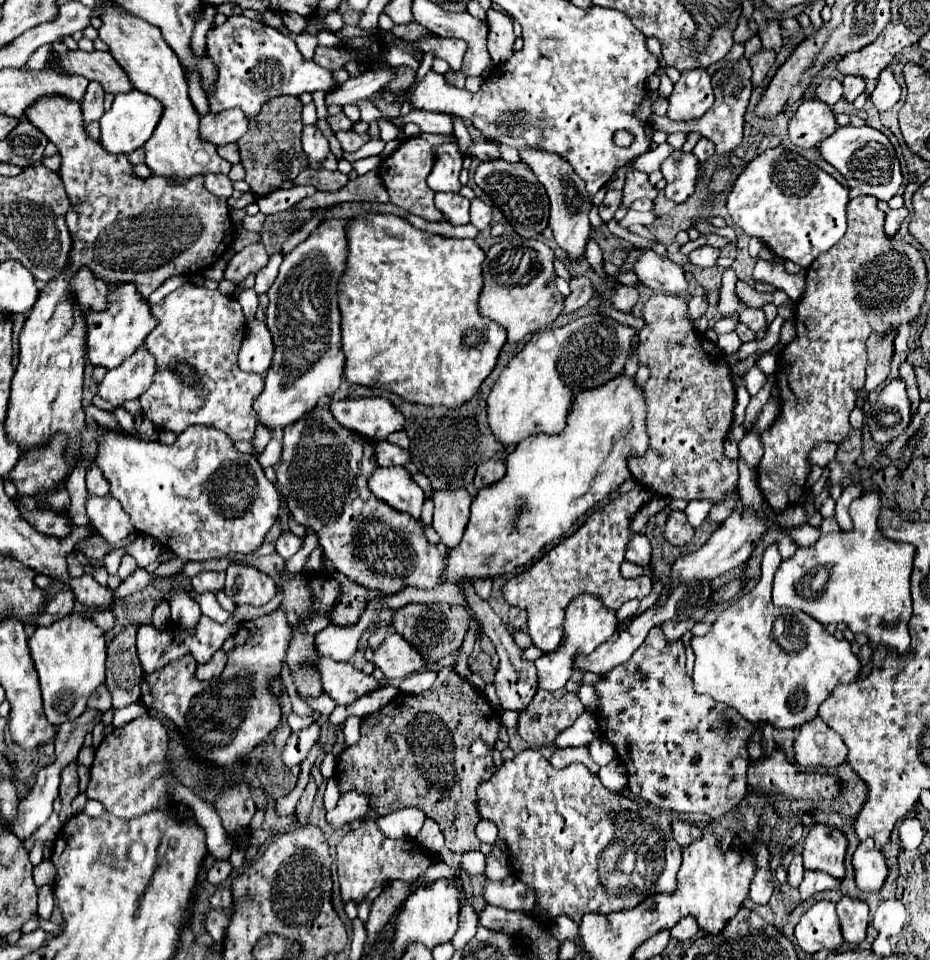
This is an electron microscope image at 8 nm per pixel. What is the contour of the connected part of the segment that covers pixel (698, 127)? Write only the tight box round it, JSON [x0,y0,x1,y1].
[648,56,752,154]

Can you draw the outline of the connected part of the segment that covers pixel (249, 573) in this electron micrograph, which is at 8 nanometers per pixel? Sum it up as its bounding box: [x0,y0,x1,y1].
[224,566,276,606]

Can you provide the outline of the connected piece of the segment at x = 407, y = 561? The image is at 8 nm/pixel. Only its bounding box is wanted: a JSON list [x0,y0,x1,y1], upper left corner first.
[274,398,448,594]

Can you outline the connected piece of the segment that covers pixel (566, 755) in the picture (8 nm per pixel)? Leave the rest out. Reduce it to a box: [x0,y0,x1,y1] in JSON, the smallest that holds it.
[550,744,596,772]

